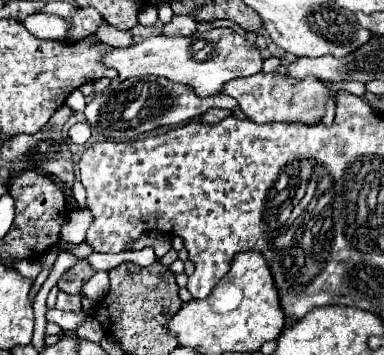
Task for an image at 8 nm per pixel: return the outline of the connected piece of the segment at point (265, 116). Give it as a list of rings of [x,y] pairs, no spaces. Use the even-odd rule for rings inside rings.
[[[258,72],[250,78],[236,78],[224,84],[222,94],[228,94],[238,100],[242,112],[246,118],[254,120],[256,124],[264,122],[306,122],[314,124],[320,122],[324,116],[324,108],[328,102],[328,90],[326,84],[316,78],[304,78],[304,80],[290,80],[282,76],[280,72],[264,74]]]

